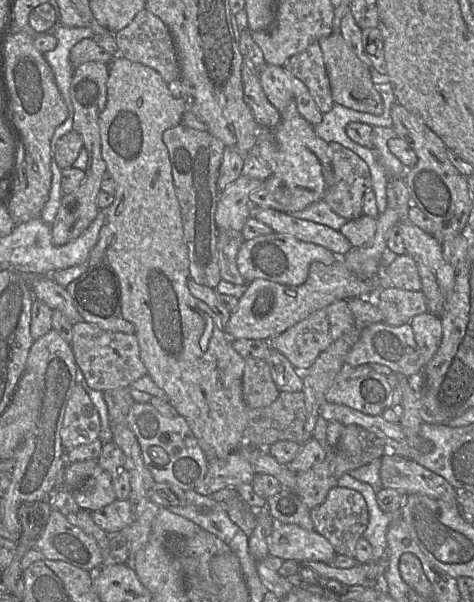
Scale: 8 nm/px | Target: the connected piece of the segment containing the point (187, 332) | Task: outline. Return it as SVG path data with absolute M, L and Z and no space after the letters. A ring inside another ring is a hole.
M121 55L115 56L108 64L106 87L107 102L104 110L99 115L98 123L101 137L101 154L108 172L114 179L115 194L113 203L102 211L104 212L106 223L113 227L115 237L112 244L106 250L105 259L115 271L120 282L121 313L125 320L133 323L135 326L135 333L140 348L140 358L147 368L148 375L167 394L169 403L176 409L177 413L185 418L207 460L224 458L236 451L244 443L243 432L247 425L249 408L243 399L242 392L246 359L233 349L231 344L233 339L229 338L224 332L218 315L206 303L195 298L188 288L188 280L190 279L189 258L188 249L184 242L181 208L175 192L168 149L162 139L165 130L181 124L183 114L188 110L188 105L184 99L176 99L170 94L168 84L157 71L143 64L132 62Z

